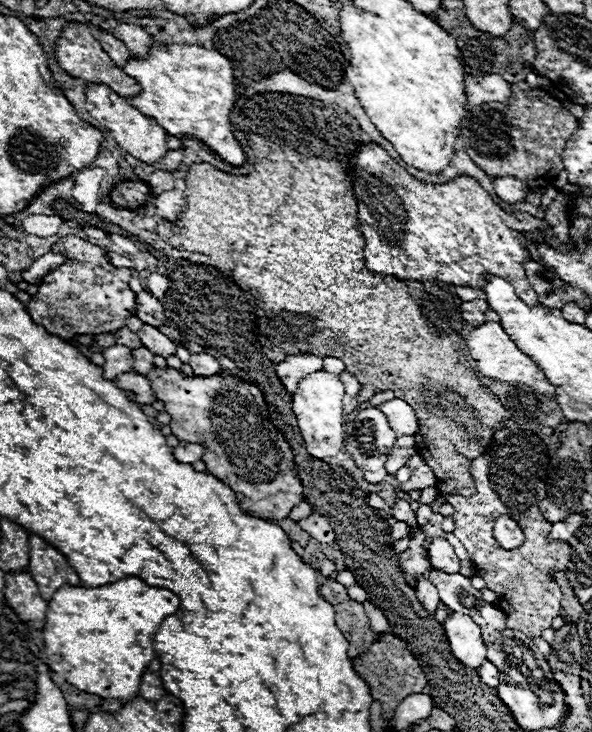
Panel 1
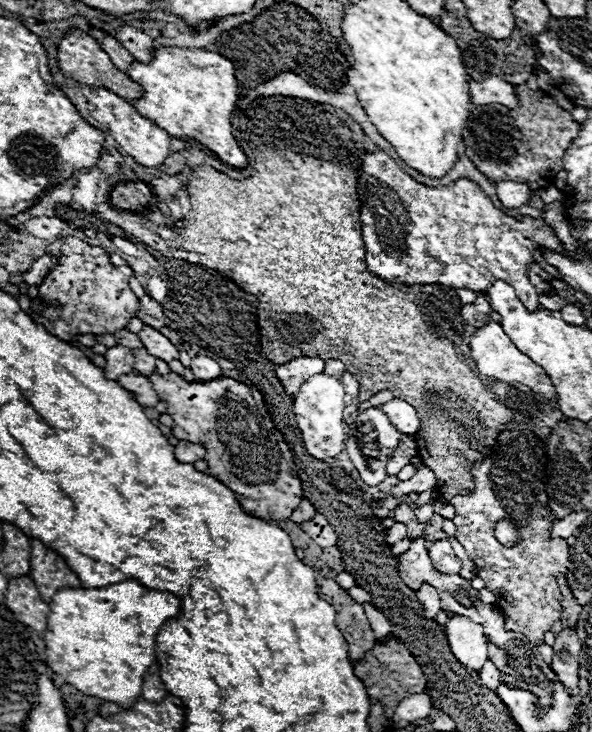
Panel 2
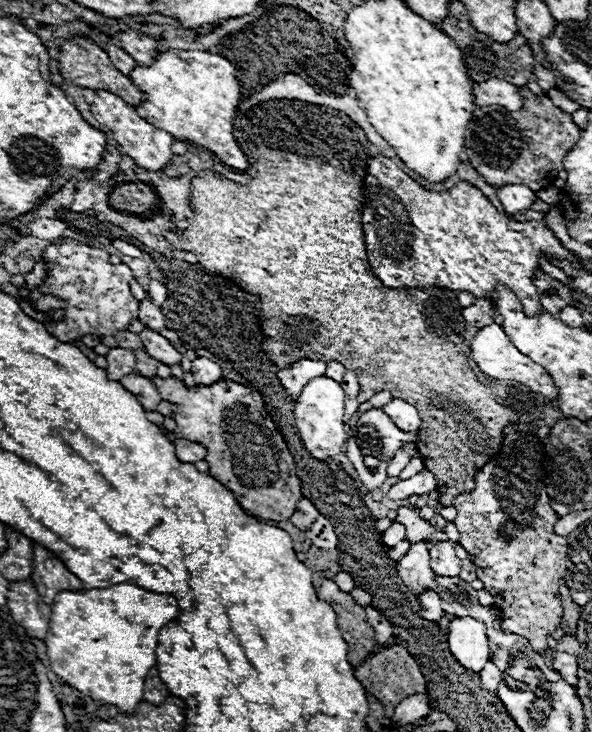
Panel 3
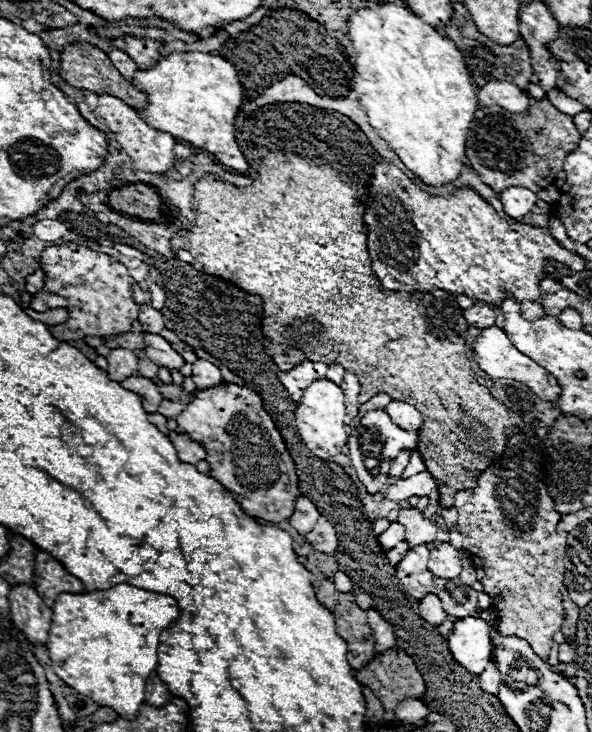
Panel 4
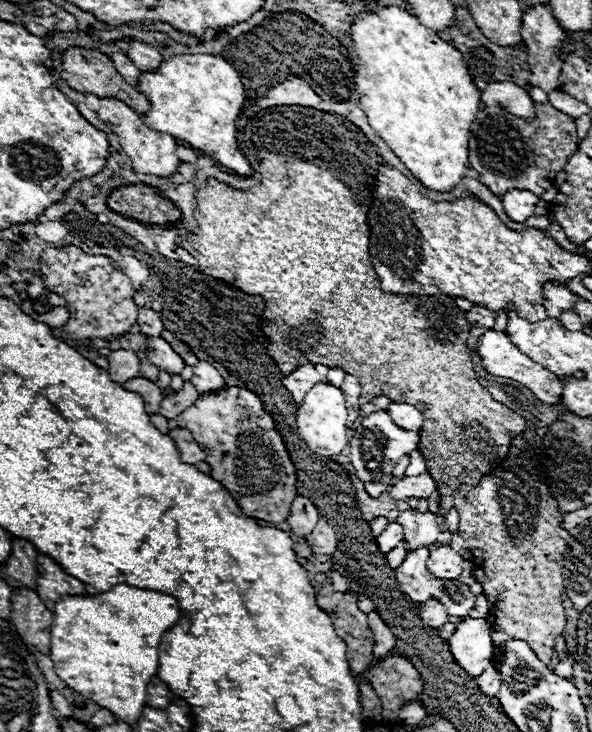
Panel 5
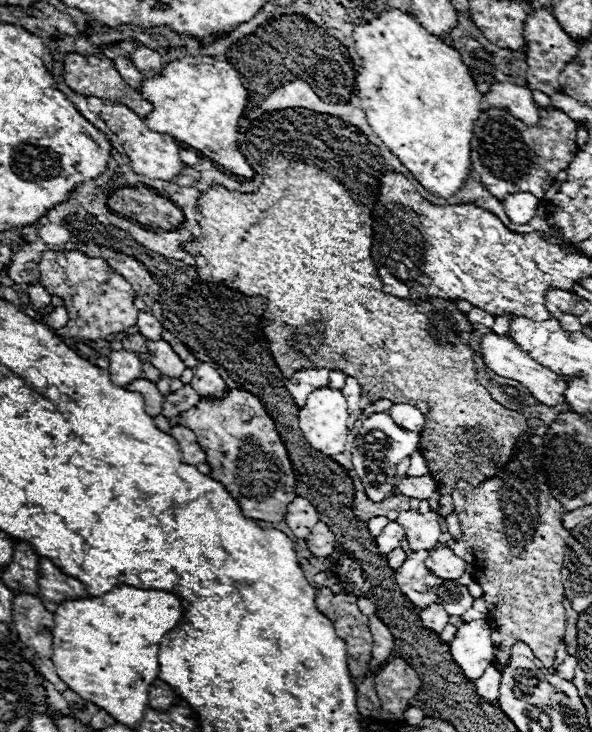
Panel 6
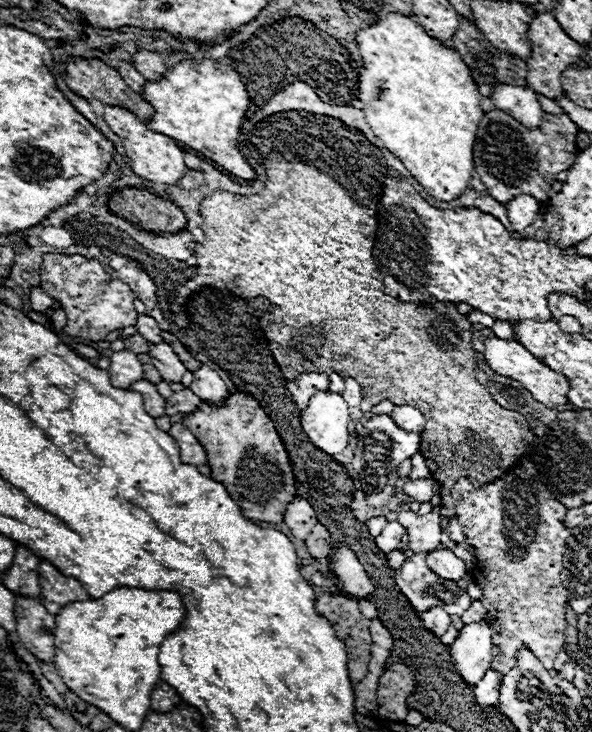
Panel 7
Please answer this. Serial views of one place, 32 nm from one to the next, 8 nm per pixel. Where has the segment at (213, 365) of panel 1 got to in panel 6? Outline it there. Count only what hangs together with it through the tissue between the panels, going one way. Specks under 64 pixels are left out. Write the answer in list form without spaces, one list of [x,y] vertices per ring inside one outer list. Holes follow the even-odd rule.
[[[200,362],[196,368],[194,368],[194,378],[192,378],[192,388],[200,394],[200,396],[206,396],[206,394],[222,394],[222,390],[226,388],[224,380],[220,378],[220,374],[206,362]]]

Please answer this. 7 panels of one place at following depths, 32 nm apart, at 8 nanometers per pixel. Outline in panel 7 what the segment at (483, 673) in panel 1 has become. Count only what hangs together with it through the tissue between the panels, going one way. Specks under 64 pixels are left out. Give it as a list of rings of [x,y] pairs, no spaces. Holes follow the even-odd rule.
[[[486,670],[484,678],[474,686],[474,694],[480,706],[496,706],[498,704],[498,688],[500,688],[500,678],[496,670]]]

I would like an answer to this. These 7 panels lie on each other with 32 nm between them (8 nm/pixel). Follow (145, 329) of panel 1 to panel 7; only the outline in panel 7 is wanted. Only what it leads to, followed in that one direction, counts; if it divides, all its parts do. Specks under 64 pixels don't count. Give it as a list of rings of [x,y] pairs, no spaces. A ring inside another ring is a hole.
[[[158,342],[158,344],[150,344],[150,358],[152,364],[156,366],[156,370],[160,372],[160,376],[168,382],[180,382],[186,366],[182,364],[182,360],[174,354],[172,346],[166,342]]]

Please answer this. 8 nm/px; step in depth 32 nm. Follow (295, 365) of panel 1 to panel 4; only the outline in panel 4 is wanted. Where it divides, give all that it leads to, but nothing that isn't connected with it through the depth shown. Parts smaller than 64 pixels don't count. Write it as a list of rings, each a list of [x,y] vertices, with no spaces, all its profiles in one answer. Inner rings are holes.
[[[306,360],[306,362],[296,364],[288,372],[280,372],[278,378],[280,378],[282,386],[288,390],[290,398],[294,402],[298,402],[302,398],[304,388],[310,386],[310,382],[314,382],[314,378],[326,378],[326,370],[328,370],[328,364]]]

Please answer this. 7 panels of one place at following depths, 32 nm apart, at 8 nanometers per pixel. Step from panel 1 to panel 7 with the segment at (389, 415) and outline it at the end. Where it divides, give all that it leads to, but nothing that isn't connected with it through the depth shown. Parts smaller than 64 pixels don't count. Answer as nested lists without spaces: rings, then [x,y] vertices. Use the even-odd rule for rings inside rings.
[[[394,406],[394,410],[390,412],[390,418],[394,418],[394,422],[398,422],[398,426],[402,426],[402,430],[414,430],[416,434],[420,434],[424,430],[426,418],[424,414],[414,408],[414,406]]]

